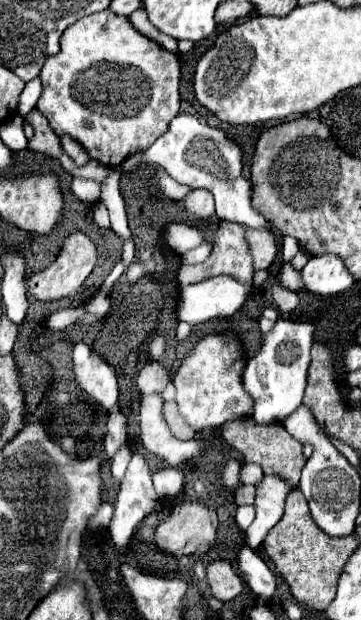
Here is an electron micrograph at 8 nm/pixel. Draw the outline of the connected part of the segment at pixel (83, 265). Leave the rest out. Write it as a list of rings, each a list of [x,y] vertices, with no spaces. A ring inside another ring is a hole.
[[[76,232],[64,240],[64,246],[60,254],[56,256],[56,260],[46,270],[32,274],[26,283],[36,300],[41,302],[60,300],[78,292],[78,288],[84,284],[84,280],[92,272],[94,264],[96,264],[96,246],[92,244],[92,240],[86,234]]]

